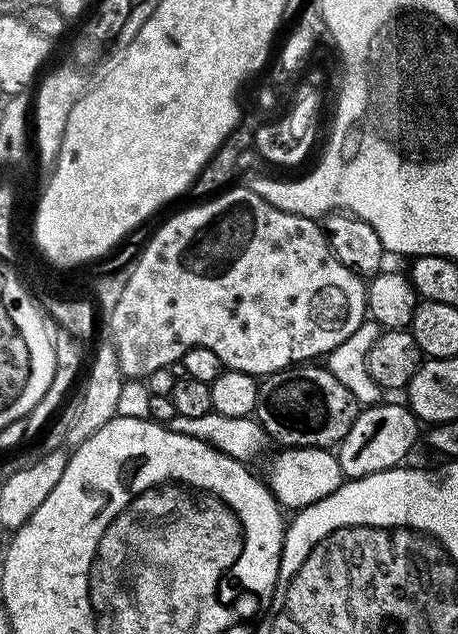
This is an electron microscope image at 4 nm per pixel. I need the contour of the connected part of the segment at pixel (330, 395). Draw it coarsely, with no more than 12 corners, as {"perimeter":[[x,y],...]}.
{"perimeter":[[327,367],[259,381],[254,416],[280,446],[332,450],[354,394]]}

